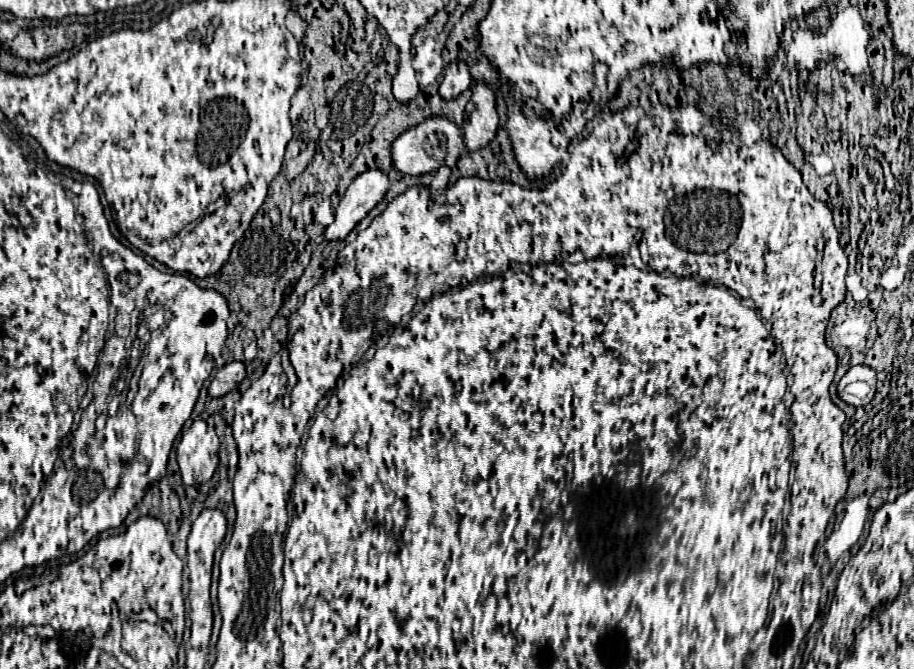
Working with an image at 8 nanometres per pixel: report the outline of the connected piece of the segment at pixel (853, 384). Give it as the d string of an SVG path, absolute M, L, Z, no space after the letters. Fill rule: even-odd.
M869 365L851 367L839 381L839 397L849 405L867 405L875 397L877 373Z

